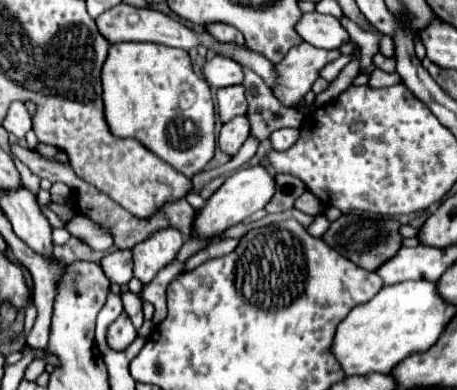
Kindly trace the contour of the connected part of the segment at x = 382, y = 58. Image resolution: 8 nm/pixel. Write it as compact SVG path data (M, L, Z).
M376 53L376 57L374 57L374 65L376 65L378 69L382 69L382 71L388 71L388 73L392 73L392 71L396 69L396 61L394 61L394 57L386 57L386 55L382 55L382 53Z

